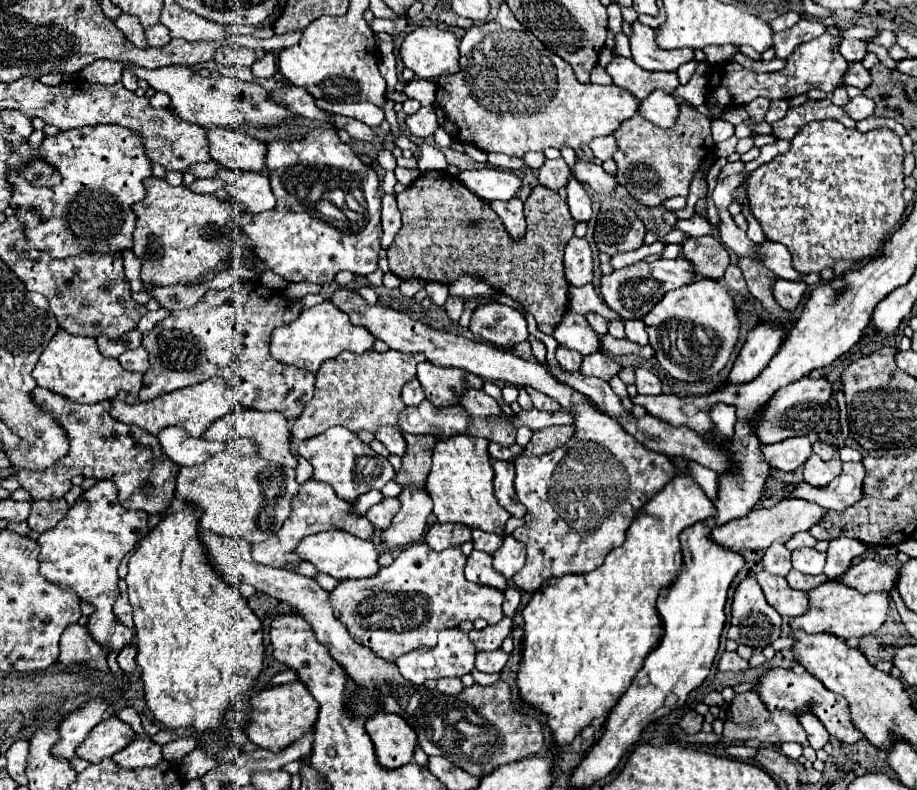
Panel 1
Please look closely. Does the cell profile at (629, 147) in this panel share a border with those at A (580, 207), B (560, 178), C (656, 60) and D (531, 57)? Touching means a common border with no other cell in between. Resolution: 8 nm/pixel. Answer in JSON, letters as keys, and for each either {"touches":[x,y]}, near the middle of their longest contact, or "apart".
{"A":"apart","B":"apart","C":"apart","D":{"touches":[623,121]}}

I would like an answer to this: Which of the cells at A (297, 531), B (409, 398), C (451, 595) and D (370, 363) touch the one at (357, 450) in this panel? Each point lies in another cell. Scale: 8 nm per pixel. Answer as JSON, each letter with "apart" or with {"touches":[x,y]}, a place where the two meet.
{"A":{"touches":[332,489]},"B":"apart","C":"apart","D":{"touches":[327,429]}}

